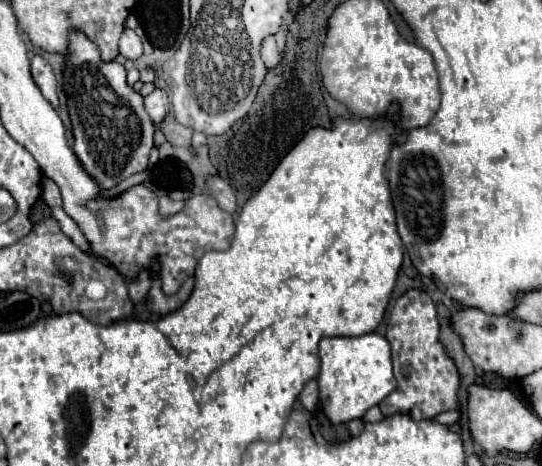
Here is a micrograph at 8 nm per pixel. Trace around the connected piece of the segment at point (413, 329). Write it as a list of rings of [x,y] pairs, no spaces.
[[[410,289],[396,299],[388,321],[386,339],[392,345],[392,361],[398,387],[380,403],[380,411],[386,417],[390,417],[390,413],[410,413],[414,421],[422,421],[432,419],[442,411],[456,409],[456,391],[460,385],[460,377],[454,361],[444,353],[438,333],[440,325],[436,319],[436,307],[428,293]]]

